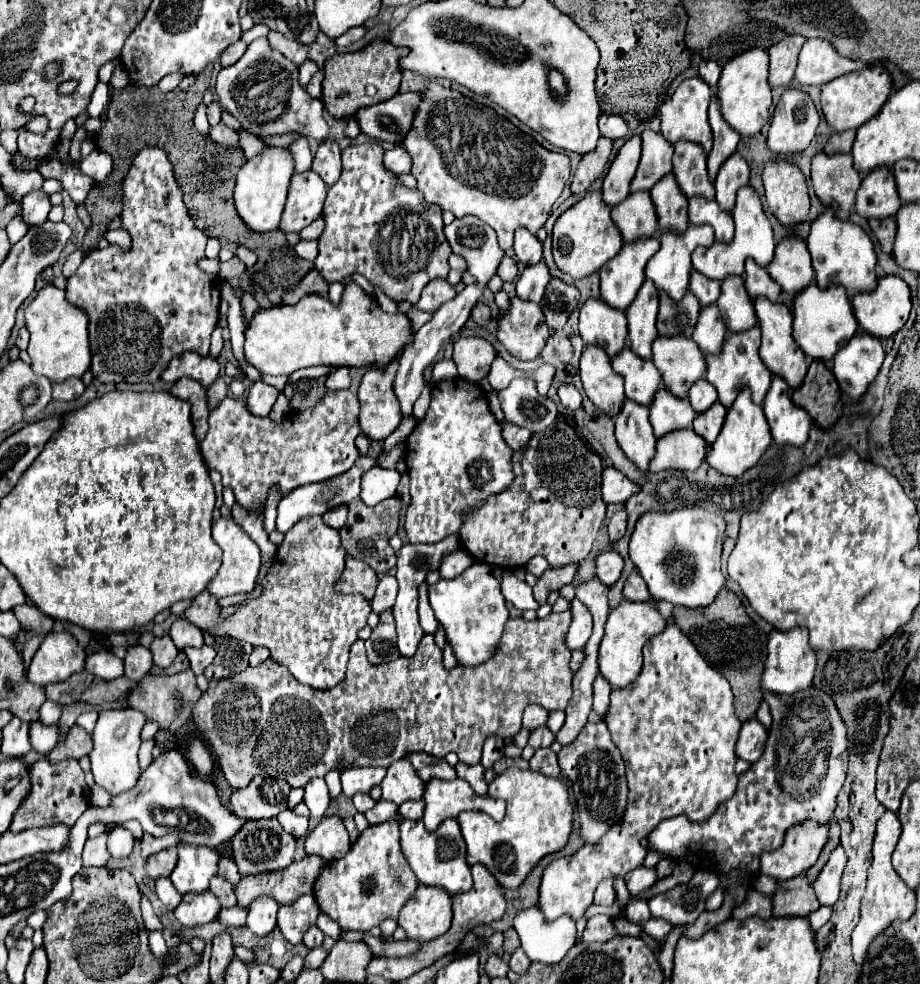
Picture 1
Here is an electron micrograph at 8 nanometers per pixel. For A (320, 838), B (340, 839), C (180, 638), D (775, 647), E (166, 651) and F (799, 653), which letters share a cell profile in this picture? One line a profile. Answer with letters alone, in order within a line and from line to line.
A B
C
D F
E

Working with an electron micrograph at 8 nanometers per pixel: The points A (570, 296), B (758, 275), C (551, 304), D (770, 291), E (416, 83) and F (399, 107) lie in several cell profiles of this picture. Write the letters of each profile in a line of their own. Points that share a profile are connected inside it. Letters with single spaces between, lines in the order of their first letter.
A C
B D
E
F

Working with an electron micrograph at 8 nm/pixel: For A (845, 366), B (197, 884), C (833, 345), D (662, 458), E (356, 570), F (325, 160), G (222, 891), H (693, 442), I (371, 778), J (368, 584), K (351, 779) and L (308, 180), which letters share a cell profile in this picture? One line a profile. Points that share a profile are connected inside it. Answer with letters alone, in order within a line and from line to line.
A
B
C
D H
E J
F
G
I K
L

